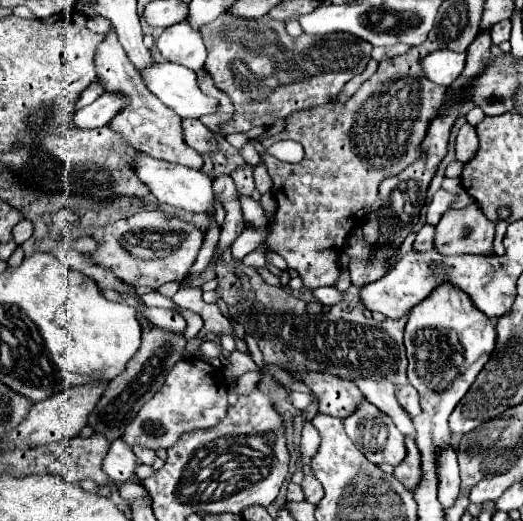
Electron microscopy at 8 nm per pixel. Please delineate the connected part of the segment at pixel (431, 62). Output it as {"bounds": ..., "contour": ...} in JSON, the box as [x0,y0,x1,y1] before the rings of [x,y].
{"bounds":[419,49,465,87],"contour":[[[437,49],[431,55],[425,55],[419,61],[419,65],[429,81],[449,87],[451,81],[459,77],[465,67],[465,53],[457,53],[451,49]]]}

